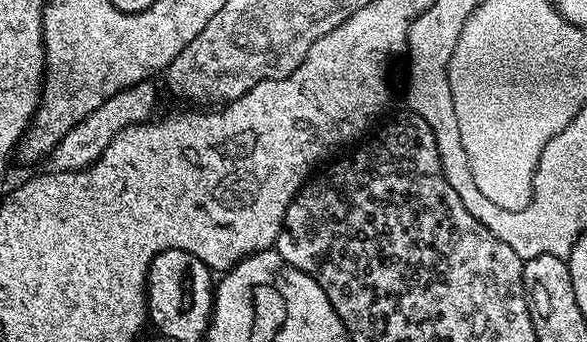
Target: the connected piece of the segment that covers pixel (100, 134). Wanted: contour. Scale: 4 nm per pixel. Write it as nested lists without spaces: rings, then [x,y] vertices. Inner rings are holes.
[[[142,80],[141,83],[129,86],[101,102],[101,106],[97,106],[97,110],[93,110],[89,118],[77,122],[77,126],[73,126],[73,130],[69,130],[65,138],[61,138],[59,145],[51,151],[50,167],[61,172],[76,172],[79,168],[87,168],[103,155],[105,146],[113,142],[113,138],[122,128],[150,121],[151,111],[155,108],[153,85],[151,80]]]

